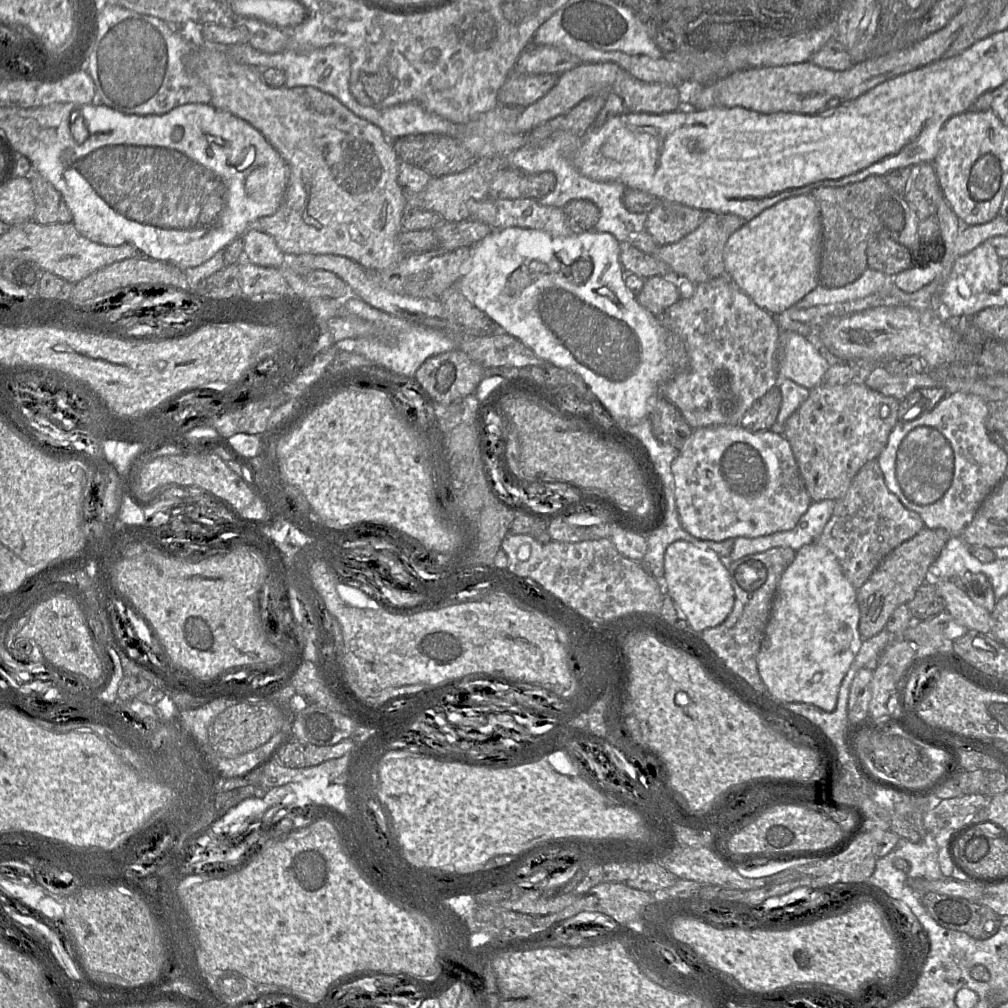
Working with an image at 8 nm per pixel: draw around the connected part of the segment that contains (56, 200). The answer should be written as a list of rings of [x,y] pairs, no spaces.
[[[34,170],[28,177],[35,198],[33,220],[40,224],[73,222],[70,209],[52,183]]]

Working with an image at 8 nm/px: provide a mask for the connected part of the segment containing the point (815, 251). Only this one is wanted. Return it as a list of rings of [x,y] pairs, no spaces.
[[[809,194],[790,197],[765,209],[729,237],[723,251],[726,276],[758,307],[779,315],[819,284],[821,245],[818,204]]]

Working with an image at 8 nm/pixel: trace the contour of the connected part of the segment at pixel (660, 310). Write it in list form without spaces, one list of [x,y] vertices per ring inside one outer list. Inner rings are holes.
[[[664,277],[644,279],[644,285],[636,299],[638,304],[652,315],[662,315],[680,299],[677,287]]]

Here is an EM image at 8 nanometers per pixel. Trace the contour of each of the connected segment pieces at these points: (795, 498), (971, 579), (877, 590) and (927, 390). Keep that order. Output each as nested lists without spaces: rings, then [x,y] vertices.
[[[740,425],[693,429],[671,471],[680,523],[702,540],[721,542],[789,531],[812,502],[788,440],[771,430],[748,431]]]
[[[966,572],[950,579],[978,606],[992,612],[997,602],[990,580],[982,573]]]
[[[924,526],[914,537],[903,542],[881,561],[865,584],[857,590],[859,631],[863,640],[884,630],[895,609],[914,597],[917,589],[927,580],[929,567],[939,557],[950,537],[950,533],[943,528]]]
[[[920,387],[899,401],[899,421],[911,421],[932,410],[946,395],[943,387]]]

